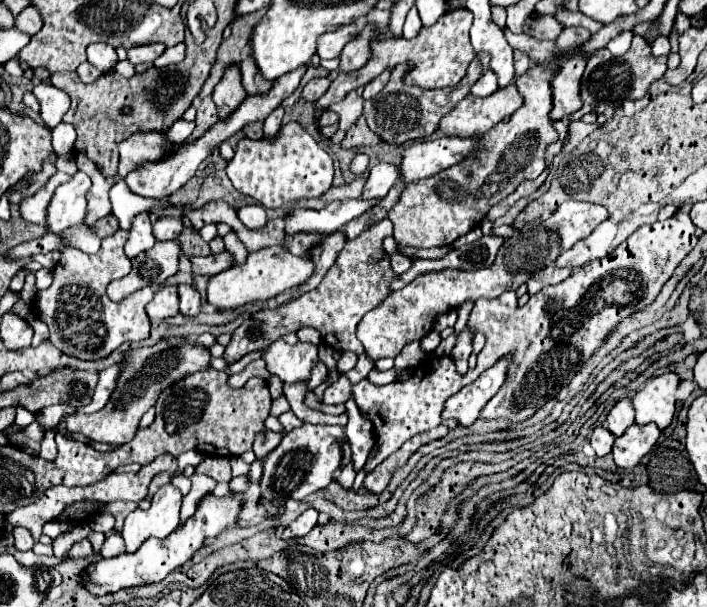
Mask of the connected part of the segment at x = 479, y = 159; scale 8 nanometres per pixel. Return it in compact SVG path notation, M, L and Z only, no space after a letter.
M560 56L548 70L544 64L532 64L522 76L516 78L516 88L524 96L524 106L512 114L508 122L496 124L492 130L478 136L478 146L456 166L420 182L410 182L396 206L388 212L394 224L394 240L404 246L434 248L450 246L454 240L470 232L480 224L486 212L512 194L524 180L538 178L544 168L546 148L558 140L558 132L552 128L552 88L550 80Z

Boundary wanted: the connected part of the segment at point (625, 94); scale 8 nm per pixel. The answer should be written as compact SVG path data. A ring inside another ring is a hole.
M646 22L644 26L636 26L630 50L624 56L612 56L606 48L600 50L600 54L594 54L584 70L582 76L582 102L584 106L572 114L572 120L582 118L586 112L596 112L596 114L604 114L608 108L618 108L624 100L638 100L644 98L650 90L650 84L654 80L660 80L666 72L666 56L652 56L650 44L642 38L642 34L652 26L654 22Z

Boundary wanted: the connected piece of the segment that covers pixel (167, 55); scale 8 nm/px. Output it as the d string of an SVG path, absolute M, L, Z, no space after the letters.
M172 46L172 48L166 48L162 52L160 58L156 58L154 62L160 62L160 66L156 68L162 68L162 66L168 66L168 64L176 64L176 62L182 62L184 60L184 46Z

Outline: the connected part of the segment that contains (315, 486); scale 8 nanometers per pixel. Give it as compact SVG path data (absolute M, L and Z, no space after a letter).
M302 424L292 432L284 434L282 442L276 450L272 450L264 460L264 472L260 478L260 492L264 508L270 516L278 516L280 508L284 508L286 500L304 500L312 492L326 488L332 482L334 470L338 470L342 452L340 440L344 438L344 430L340 426L316 426Z

